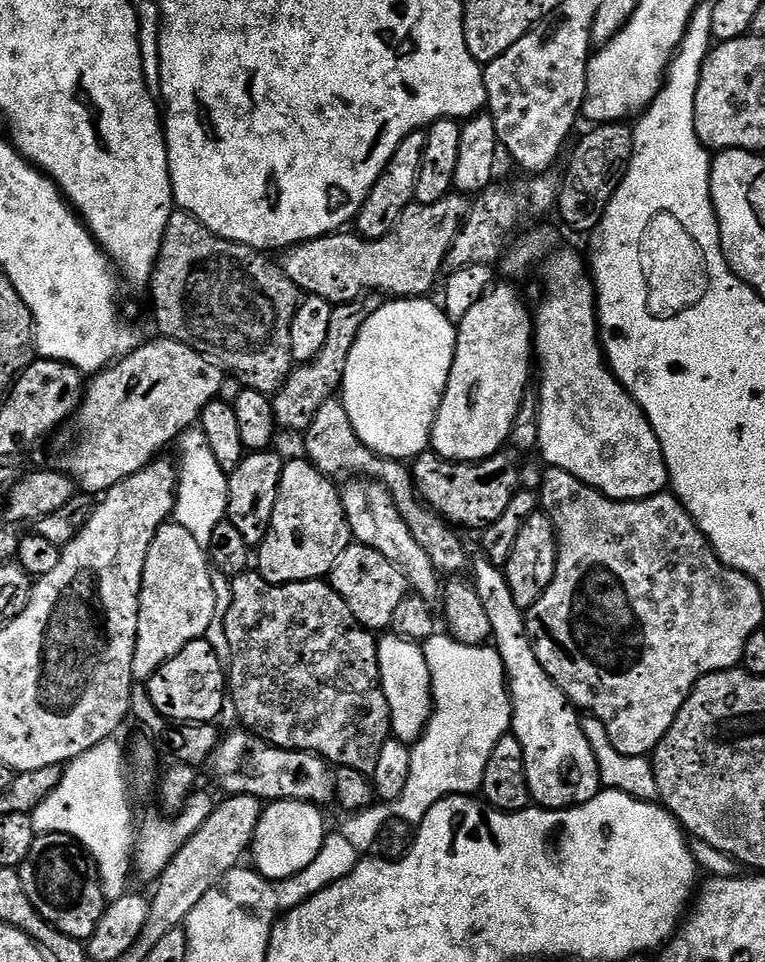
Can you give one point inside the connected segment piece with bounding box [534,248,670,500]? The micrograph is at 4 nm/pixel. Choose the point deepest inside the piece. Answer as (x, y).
(589, 425)

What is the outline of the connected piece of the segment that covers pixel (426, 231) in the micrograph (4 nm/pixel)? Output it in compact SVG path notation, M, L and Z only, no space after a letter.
M450 194L438 202L429 204L413 202L396 223L396 229L386 234L386 238L365 240L359 234L341 230L332 233L331 236L319 236L313 240L292 245L281 255L284 257L279 257L278 263L280 269L286 274L286 278L290 278L290 282L294 282L294 286L300 289L301 293L317 296L334 306L349 304L361 299L365 294L385 294L384 292L393 292L391 295L396 298L424 298L435 286L440 271L445 271L448 251L458 230L464 225L469 207L469 197L463 194Z

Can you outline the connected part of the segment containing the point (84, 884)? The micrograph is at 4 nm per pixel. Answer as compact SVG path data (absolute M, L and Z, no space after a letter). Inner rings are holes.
M45 832L37 835L30 846L30 854L18 869L26 898L34 902L38 914L46 918L62 934L75 940L88 941L98 930L98 924L106 907L104 884L96 863L73 836Z

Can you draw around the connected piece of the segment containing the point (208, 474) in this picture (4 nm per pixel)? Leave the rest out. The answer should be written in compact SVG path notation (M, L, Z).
M199 426L189 428L180 437L179 448L174 520L190 530L194 542L207 546L210 534L214 534L214 526L218 526L228 515L228 473L218 466L214 453L210 451L210 442L206 442L206 434Z

